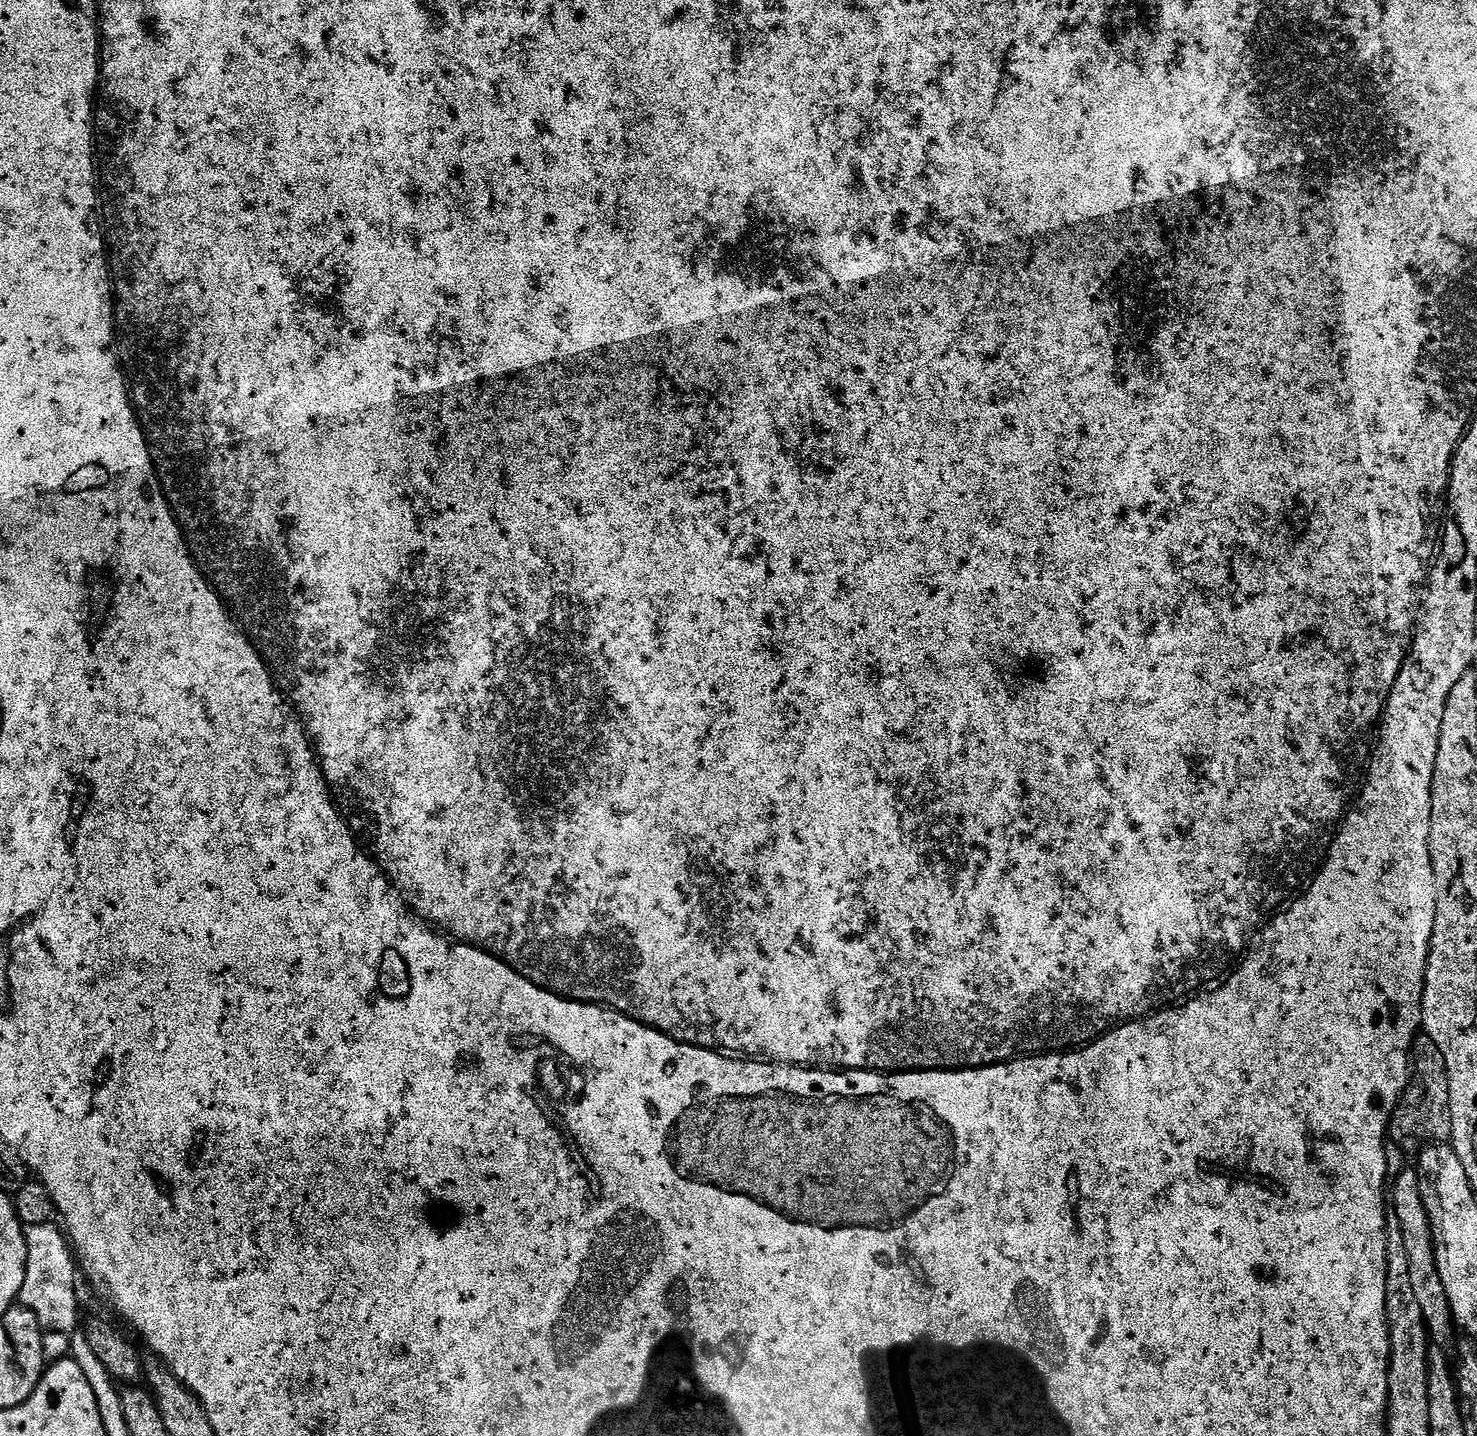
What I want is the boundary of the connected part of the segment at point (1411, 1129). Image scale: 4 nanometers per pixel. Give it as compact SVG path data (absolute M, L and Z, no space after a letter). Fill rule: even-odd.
M1420 1034L1412 1041L1408 1084L1392 1112L1391 1120L1394 1126L1388 1126L1388 1136L1391 1143L1399 1147L1416 1150L1433 1142L1447 1141L1452 1135L1446 1058L1442 1058L1442 1050L1434 1046L1429 1036ZM1394 1130L1400 1130L1400 1136L1392 1136Z

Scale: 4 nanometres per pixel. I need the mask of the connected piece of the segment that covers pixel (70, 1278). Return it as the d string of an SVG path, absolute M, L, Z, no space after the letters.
M55 1223L42 1226L27 1225L24 1230L26 1238L26 1278L22 1282L22 1290L18 1297L19 1303L28 1308L38 1318L41 1328L52 1332L72 1332L81 1327L80 1300L76 1297L76 1268L78 1272L78 1260L74 1255L74 1249L65 1233Z

